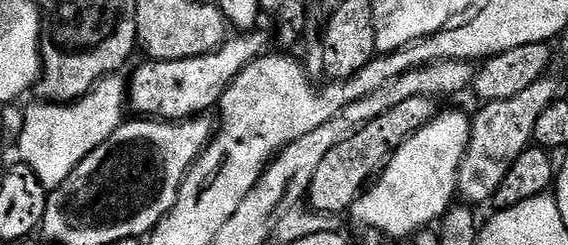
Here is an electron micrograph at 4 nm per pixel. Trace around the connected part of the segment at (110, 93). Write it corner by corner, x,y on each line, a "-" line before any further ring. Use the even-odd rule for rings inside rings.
119,74
106,76
79,100
38,102
24,109
25,125
17,137
20,159
31,167
49,192
59,186
97,146
107,141
124,121
127,82
121,77

